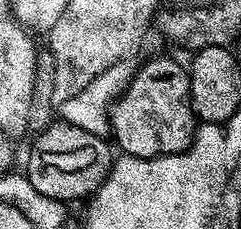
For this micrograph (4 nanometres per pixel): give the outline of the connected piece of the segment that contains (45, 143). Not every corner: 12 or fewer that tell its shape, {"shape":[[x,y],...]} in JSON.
{"shape":[[55,120],[27,158],[53,200],[90,199],[111,173],[106,137]]}

